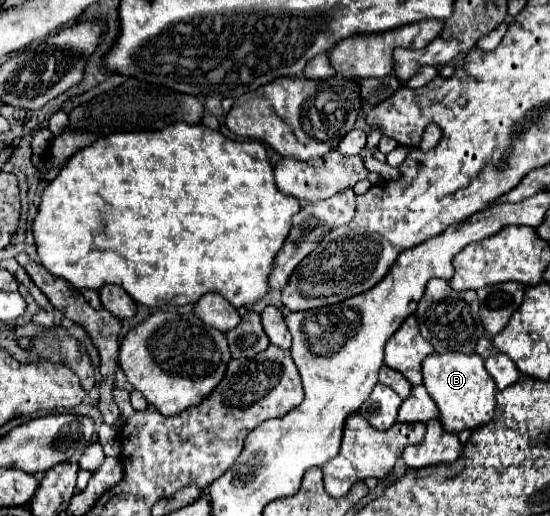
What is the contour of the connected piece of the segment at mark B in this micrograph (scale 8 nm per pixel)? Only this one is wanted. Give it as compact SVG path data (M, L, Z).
M454 351L432 353L422 363L424 387L440 409L440 421L446 431L460 433L486 425L496 409L496 385L484 367L484 359L476 353L460 355Z

